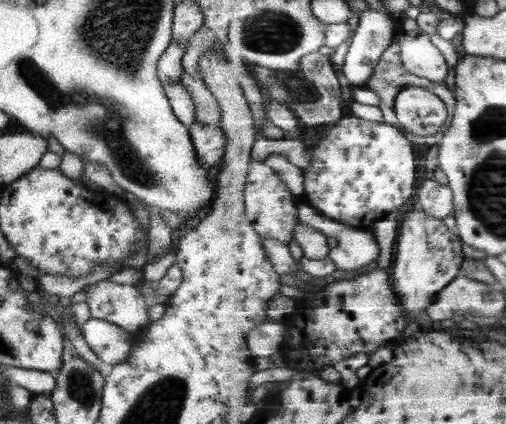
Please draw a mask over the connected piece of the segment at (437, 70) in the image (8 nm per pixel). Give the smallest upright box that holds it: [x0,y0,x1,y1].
[397,18,451,83]

